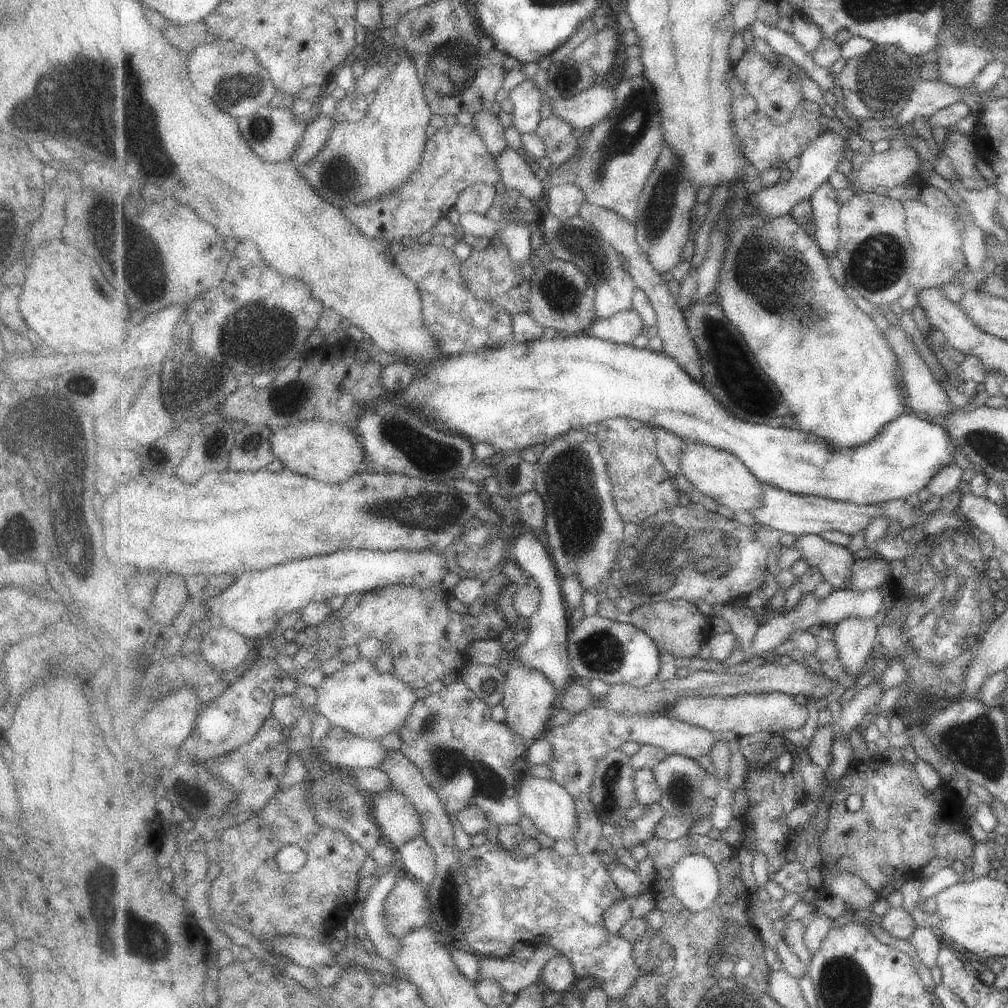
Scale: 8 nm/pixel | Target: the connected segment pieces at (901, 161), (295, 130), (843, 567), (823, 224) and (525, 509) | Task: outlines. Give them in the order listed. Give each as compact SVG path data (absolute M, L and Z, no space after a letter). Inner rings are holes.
M893 147L884 153L872 152L869 162L848 176L848 182L863 191L873 191L880 183L888 190L909 184L920 170L920 158L913 148Z
M261 107L252 115L239 119L243 135L248 139L250 146L269 163L285 163L294 160L301 150L305 140L306 131L309 130L309 122L294 108Z
M815 534L799 536L794 546L804 552L808 564L819 569L836 590L851 588L853 566L857 559L849 548Z
M828 181L816 191L811 201L815 208L816 239L826 256L838 258L841 243L841 212L844 210L844 205L838 200L838 190Z
M536 490L520 496L517 517L528 529L546 535L547 532L547 504L544 497Z

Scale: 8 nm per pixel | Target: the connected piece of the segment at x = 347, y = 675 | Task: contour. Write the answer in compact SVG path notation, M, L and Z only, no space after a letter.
M359 657L353 663L344 664L343 669L325 677L317 691L320 693L317 704L318 712L326 716L333 725L344 728L347 737L354 736L365 739L381 740L388 734L392 734L392 732L400 734L401 728L405 727L412 714L414 705L420 700L413 687L408 686L403 680L397 678L394 673L382 674L378 670L376 663L362 657Z

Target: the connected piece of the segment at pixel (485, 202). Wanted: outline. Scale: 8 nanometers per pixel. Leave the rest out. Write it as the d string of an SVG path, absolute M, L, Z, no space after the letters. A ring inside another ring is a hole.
M474 183L458 199L456 206L458 216L470 212L481 215L486 215L488 212L495 212L494 200L496 200L498 193L498 185Z

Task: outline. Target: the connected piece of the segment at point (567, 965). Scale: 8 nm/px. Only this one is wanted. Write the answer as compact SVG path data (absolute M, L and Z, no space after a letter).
M564 955L553 958L542 973L542 982L548 986L551 993L563 994L566 991L575 990L579 980L574 963Z

